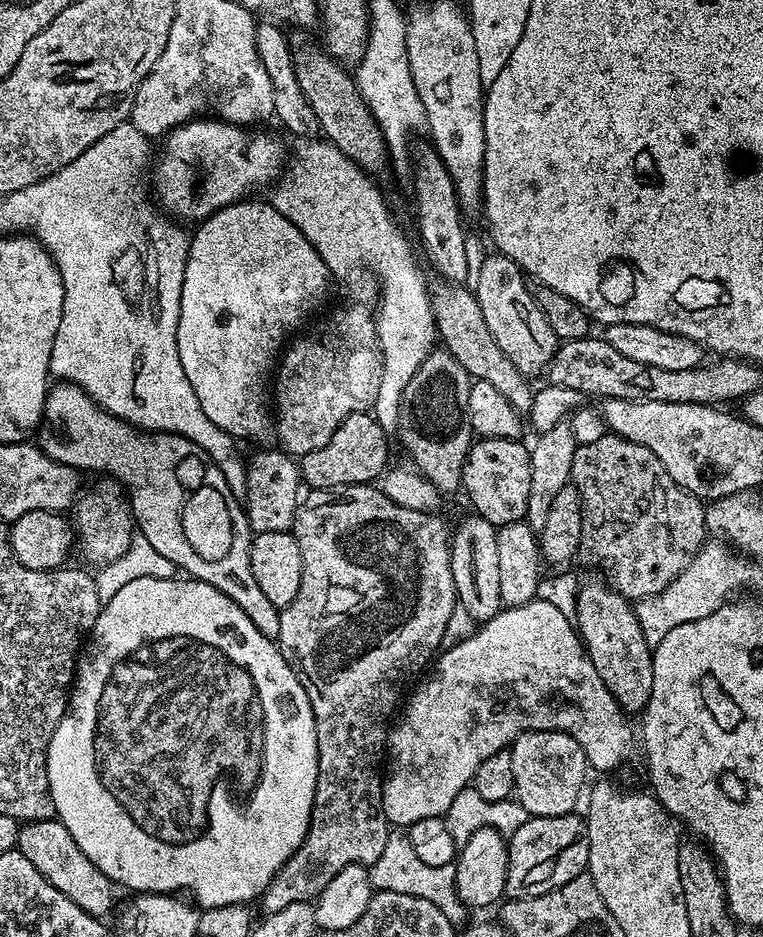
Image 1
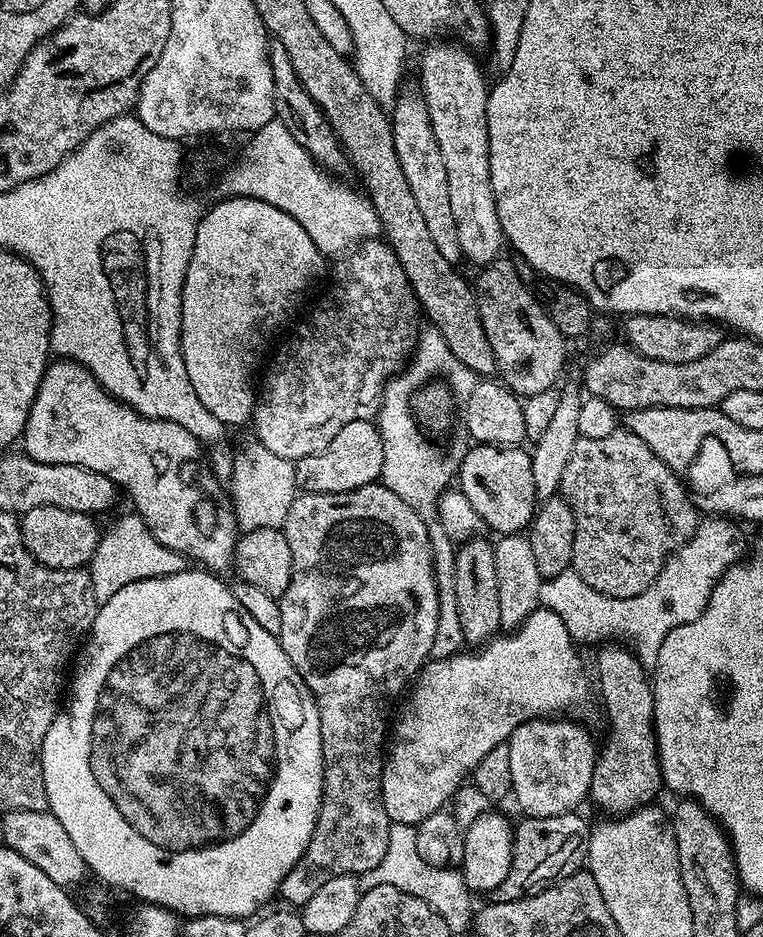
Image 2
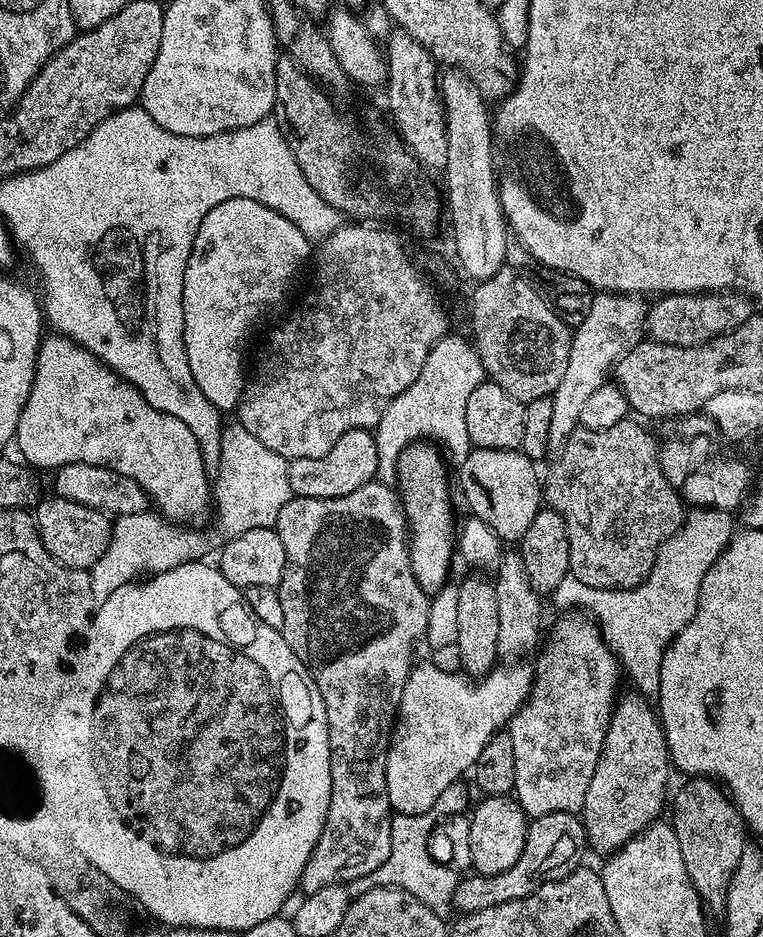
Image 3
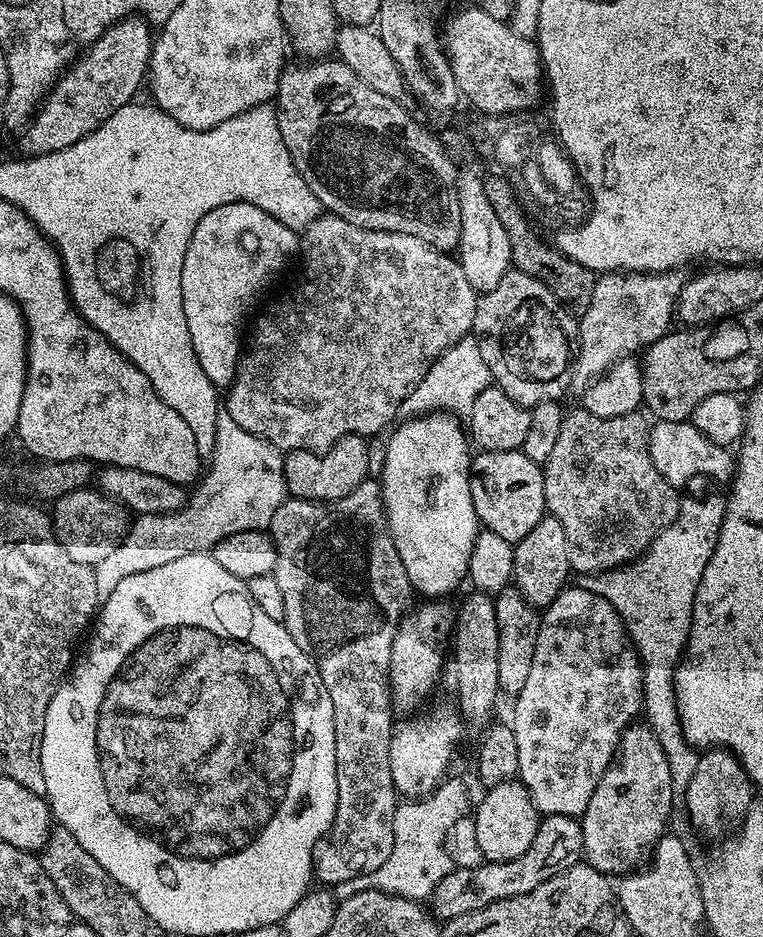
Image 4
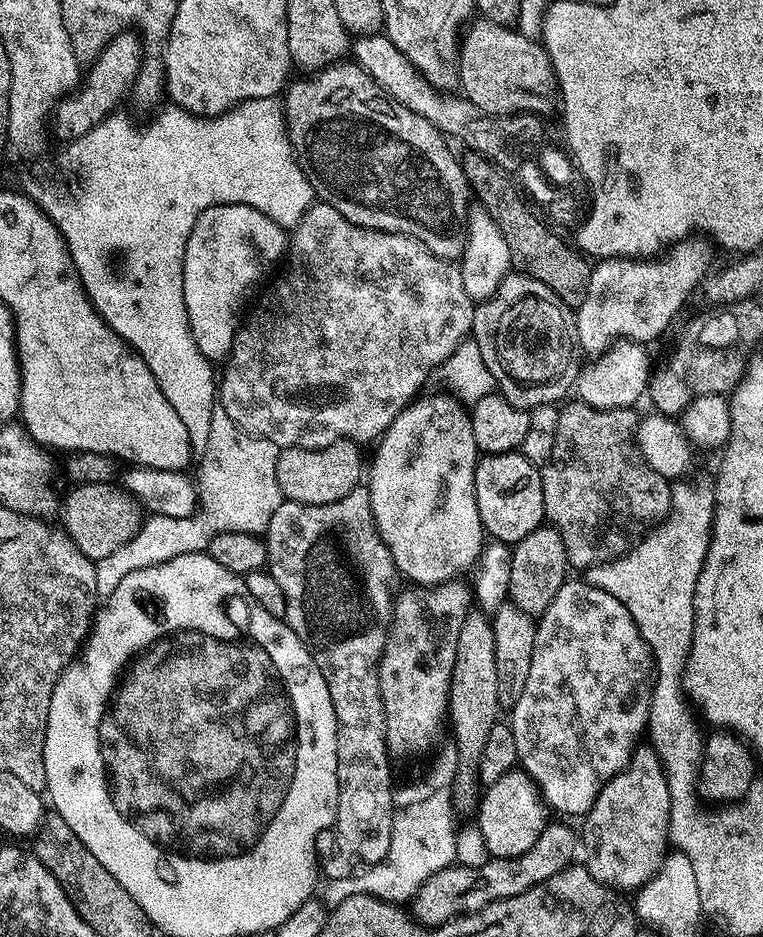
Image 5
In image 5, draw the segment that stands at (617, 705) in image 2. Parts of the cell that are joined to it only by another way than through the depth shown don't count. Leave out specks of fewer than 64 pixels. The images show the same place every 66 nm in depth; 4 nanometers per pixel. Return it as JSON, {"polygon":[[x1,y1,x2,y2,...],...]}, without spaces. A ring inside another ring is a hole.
{"polygon":[[637,747,623,770,602,786,582,824,582,848,588,851,588,873,606,887,624,894,643,888,644,883,662,867,670,848,670,790,653,748]]}

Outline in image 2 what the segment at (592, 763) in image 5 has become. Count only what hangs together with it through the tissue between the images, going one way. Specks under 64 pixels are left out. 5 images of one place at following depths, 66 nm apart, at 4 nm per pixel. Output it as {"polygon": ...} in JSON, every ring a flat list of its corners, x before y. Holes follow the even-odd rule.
{"polygon":[[537,718,518,726,506,742,510,750,510,778,512,779,512,796,525,817,537,816,550,818,558,814,576,812,583,800,587,801,592,787,592,775,598,755,598,744,580,724,568,720,572,718]]}

